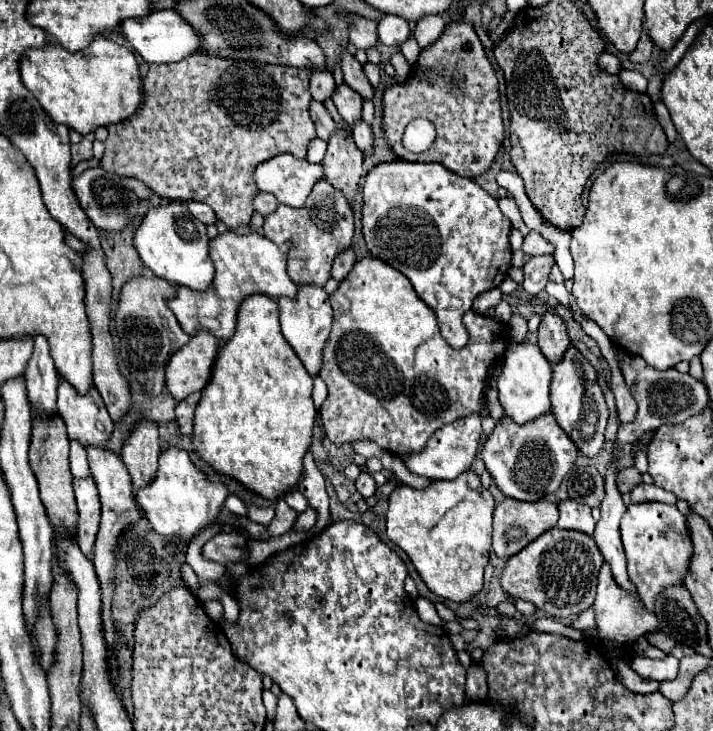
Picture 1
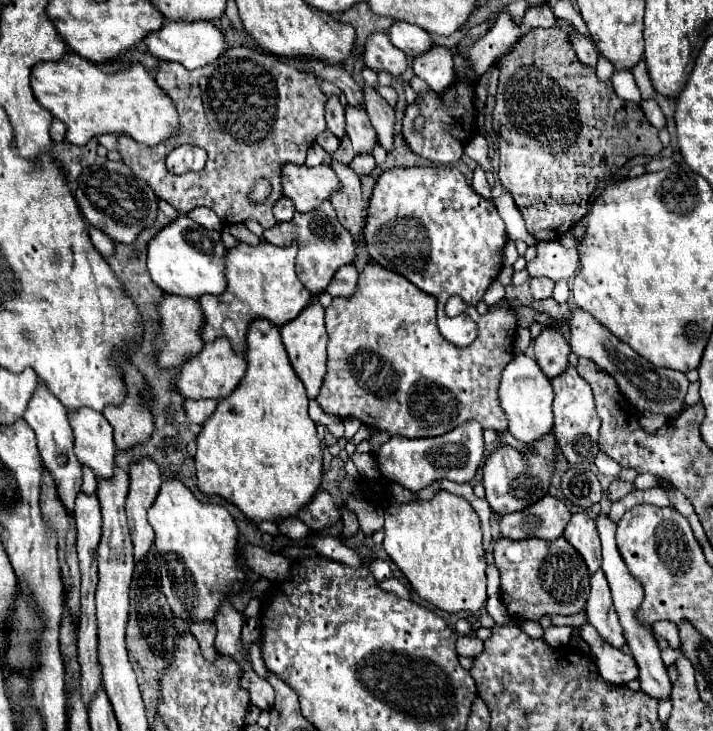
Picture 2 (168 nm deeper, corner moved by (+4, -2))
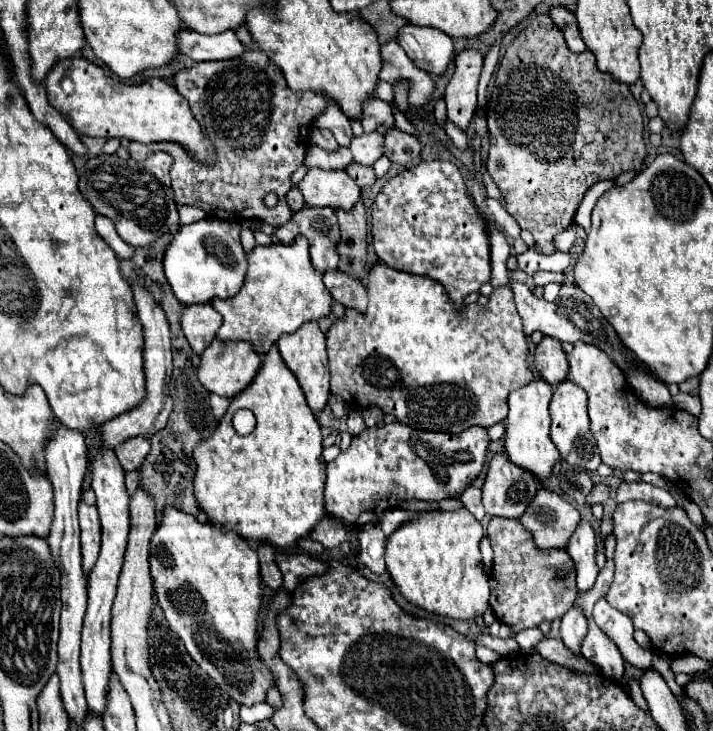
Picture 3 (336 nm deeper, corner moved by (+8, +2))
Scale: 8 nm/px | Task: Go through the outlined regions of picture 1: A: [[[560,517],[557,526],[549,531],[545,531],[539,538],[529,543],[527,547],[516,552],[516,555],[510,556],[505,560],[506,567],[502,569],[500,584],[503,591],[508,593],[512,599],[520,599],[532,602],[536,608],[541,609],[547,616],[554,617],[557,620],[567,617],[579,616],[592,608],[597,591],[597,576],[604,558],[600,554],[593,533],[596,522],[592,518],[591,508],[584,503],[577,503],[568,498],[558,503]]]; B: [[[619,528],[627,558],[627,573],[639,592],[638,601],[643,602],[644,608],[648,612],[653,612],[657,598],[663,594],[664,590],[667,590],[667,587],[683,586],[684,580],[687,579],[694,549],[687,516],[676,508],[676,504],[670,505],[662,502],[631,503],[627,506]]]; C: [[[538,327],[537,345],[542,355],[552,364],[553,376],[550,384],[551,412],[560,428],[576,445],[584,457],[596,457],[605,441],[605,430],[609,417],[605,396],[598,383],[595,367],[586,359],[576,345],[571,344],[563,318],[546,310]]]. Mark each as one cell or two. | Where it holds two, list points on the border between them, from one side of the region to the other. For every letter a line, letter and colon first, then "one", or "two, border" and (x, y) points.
A: two, border (557, 526), (577, 530), (592, 537)
B: one
C: two, border (570, 343), (561, 358), (552, 364)

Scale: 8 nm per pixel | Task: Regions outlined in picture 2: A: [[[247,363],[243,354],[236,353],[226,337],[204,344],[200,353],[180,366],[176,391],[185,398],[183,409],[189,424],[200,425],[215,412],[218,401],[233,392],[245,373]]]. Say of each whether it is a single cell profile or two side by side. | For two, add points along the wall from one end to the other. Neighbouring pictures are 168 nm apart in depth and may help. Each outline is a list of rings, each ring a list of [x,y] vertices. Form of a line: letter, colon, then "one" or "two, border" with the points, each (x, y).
A: two, border (185, 400), (189, 398), (211, 398), (217, 401)

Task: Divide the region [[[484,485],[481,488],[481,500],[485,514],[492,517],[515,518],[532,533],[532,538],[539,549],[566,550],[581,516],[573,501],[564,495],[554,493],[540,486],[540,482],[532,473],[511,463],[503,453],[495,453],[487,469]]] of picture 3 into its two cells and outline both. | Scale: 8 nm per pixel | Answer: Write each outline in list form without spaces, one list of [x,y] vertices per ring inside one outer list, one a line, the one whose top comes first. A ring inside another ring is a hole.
[[[505,452],[495,453],[487,470],[484,485],[481,488],[481,500],[485,514],[502,518],[519,519],[522,517],[528,505],[534,500],[534,496],[540,488],[540,482],[533,477],[532,473],[511,463]]]
[[[540,486],[524,515],[521,525],[532,533],[539,549],[566,550],[581,516],[573,501]]]

